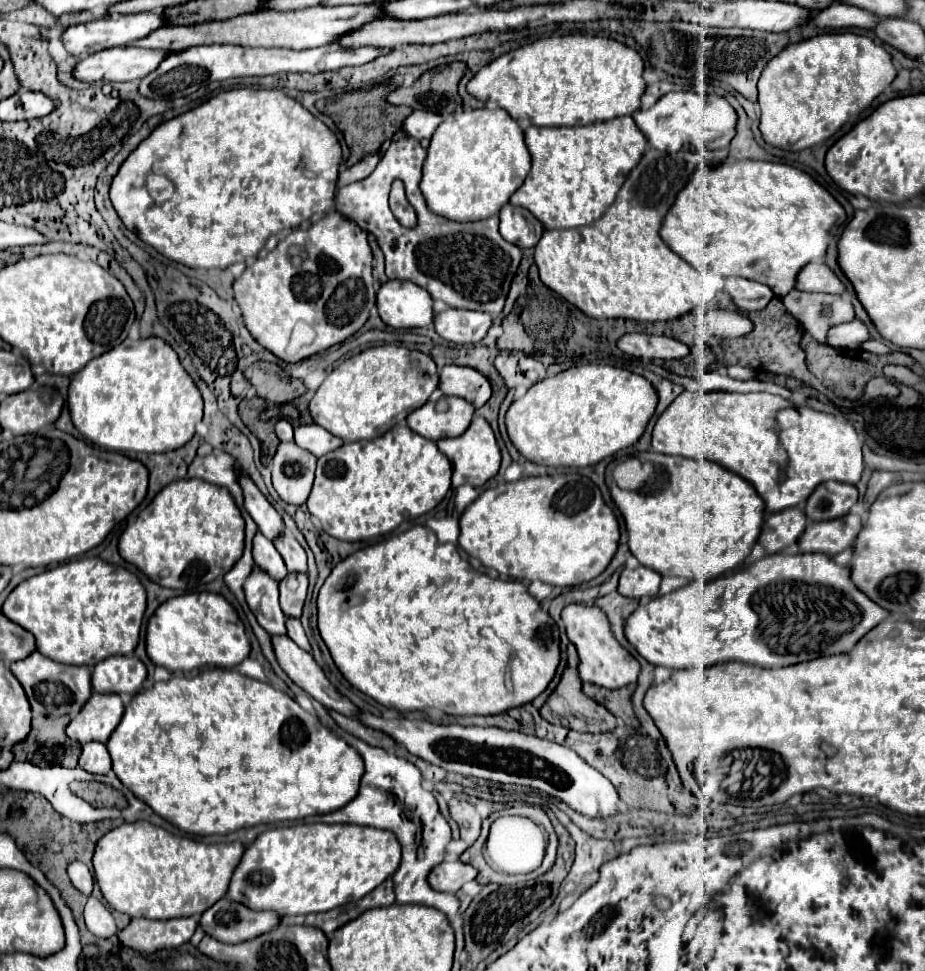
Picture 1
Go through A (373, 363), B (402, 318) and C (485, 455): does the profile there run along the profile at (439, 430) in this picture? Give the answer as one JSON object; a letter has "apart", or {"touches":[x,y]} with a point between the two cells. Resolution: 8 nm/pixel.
{"A":{"touches":[414,409]},"B":"apart","C":{"touches":[459,434]}}

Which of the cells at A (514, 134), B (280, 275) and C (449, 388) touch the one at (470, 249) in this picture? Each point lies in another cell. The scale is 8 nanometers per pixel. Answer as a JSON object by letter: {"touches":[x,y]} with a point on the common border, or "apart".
{"A":{"touches":[440,214]},"B":{"touches":[352,220]},"C":"apart"}

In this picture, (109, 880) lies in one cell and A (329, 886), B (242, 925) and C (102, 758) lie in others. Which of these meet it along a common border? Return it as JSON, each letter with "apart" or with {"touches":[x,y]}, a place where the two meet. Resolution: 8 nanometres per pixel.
{"A":{"touches":[233,870]},"B":{"touches":[212,905]},"C":"apart"}

